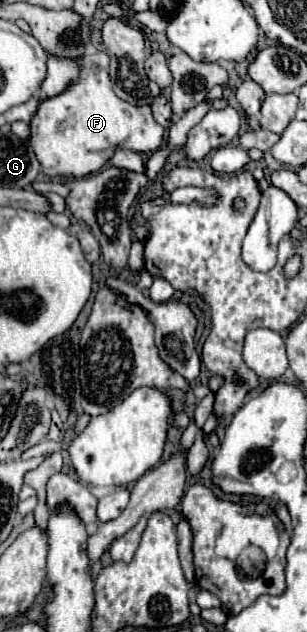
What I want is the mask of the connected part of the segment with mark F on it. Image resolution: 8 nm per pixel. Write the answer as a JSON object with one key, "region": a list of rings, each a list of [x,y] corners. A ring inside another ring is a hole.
{"region":[[[104,51],[84,55],[78,81],[70,89],[40,103],[30,121],[30,145],[42,165],[42,173],[54,177],[84,177],[98,173],[118,147],[152,153],[162,145],[164,129],[154,121],[148,105],[130,105],[112,91],[108,77],[110,57]]]}

